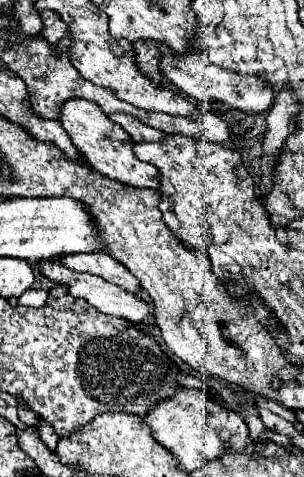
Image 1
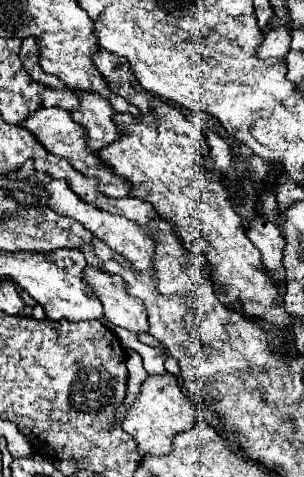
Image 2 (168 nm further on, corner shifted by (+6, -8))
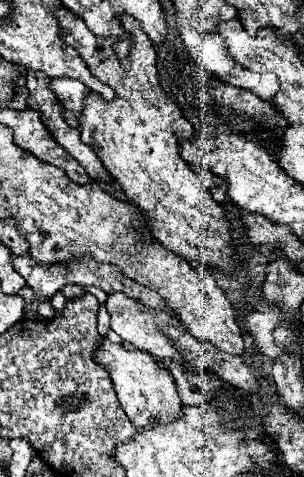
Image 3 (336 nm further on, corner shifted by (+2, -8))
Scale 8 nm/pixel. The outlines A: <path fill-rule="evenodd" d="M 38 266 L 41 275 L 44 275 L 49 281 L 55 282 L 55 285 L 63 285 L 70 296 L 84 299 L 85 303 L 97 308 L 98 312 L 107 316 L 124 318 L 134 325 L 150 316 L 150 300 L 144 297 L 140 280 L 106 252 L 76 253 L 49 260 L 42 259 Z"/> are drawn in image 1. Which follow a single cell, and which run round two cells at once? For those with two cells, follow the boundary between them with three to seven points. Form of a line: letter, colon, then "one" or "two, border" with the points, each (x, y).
A: two, border (61, 257), (60, 260), (75, 271), (99, 275), (124, 290), (143, 297)

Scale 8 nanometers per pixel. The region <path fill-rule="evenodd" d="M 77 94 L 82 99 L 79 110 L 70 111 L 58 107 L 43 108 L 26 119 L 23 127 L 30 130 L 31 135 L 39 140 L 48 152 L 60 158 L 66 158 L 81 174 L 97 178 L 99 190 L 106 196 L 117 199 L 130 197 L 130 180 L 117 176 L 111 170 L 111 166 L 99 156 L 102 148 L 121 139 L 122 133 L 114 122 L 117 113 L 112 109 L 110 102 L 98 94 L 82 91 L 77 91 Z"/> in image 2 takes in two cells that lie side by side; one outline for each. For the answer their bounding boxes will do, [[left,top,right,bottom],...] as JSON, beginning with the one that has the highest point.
[[72,91,122,151],[23,107,130,199]]

